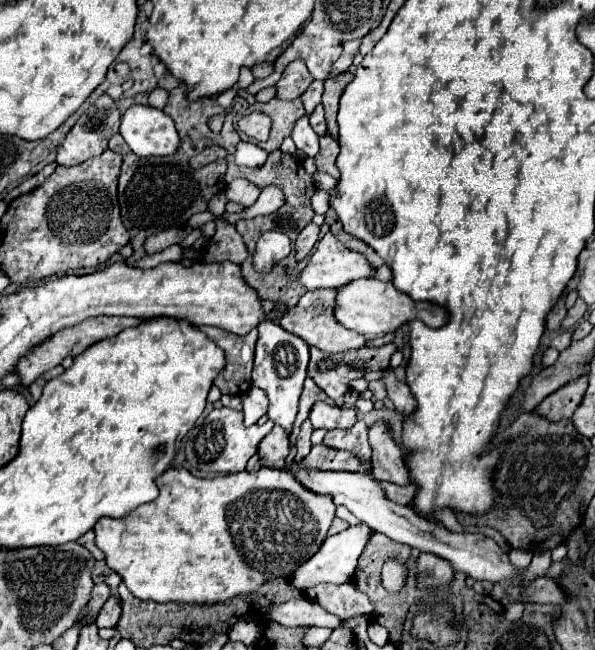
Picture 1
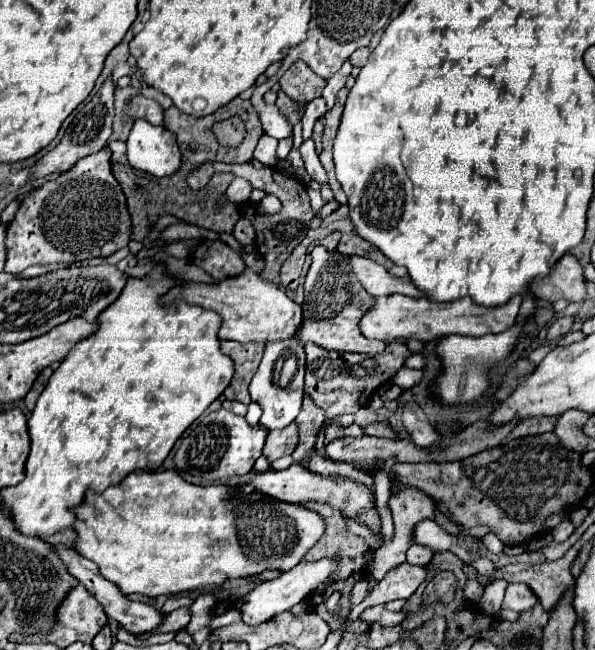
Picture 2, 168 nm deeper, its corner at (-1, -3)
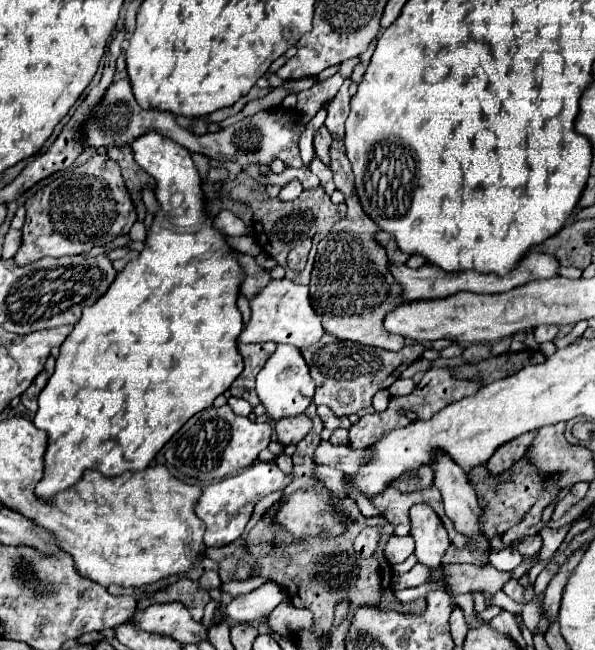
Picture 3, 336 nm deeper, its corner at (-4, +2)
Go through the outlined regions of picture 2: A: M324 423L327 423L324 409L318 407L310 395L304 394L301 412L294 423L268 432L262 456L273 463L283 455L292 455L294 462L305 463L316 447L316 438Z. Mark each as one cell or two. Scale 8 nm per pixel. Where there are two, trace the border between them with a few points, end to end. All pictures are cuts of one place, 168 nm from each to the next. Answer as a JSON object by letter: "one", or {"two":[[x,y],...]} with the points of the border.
{"A":{"two":[[293,423],[296,425],[297,443],[292,454]]}}

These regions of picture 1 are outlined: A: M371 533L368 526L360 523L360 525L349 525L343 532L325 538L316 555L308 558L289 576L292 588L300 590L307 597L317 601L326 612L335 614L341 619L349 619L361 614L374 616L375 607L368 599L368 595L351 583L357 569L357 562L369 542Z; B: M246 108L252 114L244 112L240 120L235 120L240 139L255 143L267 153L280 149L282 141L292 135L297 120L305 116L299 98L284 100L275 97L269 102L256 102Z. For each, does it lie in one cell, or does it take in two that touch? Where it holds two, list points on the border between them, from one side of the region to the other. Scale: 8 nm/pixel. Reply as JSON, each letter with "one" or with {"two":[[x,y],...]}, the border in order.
{"A":{"two":[[350,583],[322,581],[313,585],[304,593]]},"B":{"two":[[252,112],[261,111],[269,118],[271,124],[267,138],[259,141],[240,132]]}}

